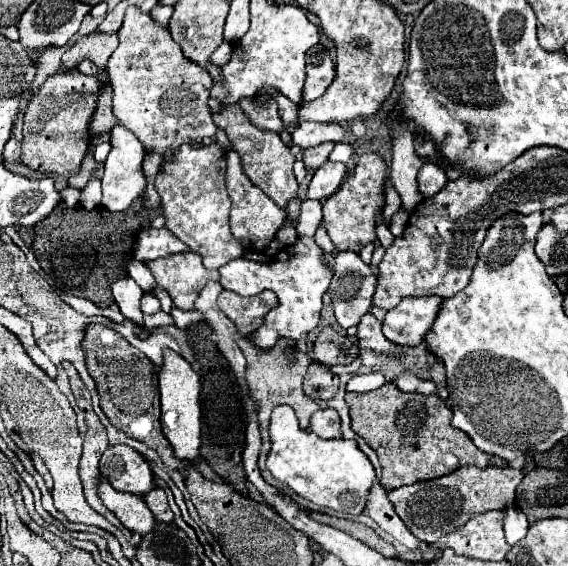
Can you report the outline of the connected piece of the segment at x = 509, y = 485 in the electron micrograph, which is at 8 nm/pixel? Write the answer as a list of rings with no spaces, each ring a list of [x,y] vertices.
[[[460,467],[450,475],[420,481],[414,485],[398,487],[388,493],[398,517],[406,523],[406,527],[424,543],[436,543],[440,537],[456,531],[466,525],[472,517],[482,515],[492,509],[504,509],[513,502],[516,487],[520,485],[524,473],[520,469],[510,467]]]

